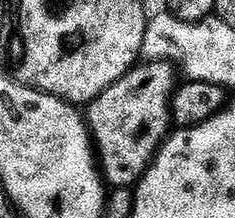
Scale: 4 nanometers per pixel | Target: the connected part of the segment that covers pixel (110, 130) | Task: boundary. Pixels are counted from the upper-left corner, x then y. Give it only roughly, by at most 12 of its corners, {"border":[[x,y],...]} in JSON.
{"border":[[139,63],[85,109],[110,188],[137,185],[172,124],[175,65]]}

